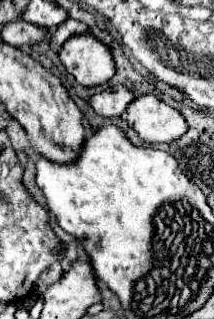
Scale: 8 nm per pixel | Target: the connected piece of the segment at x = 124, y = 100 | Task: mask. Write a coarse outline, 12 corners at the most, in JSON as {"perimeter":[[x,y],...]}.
{"perimeter":[[113,85],[89,99],[103,117],[119,117],[135,95]]}

